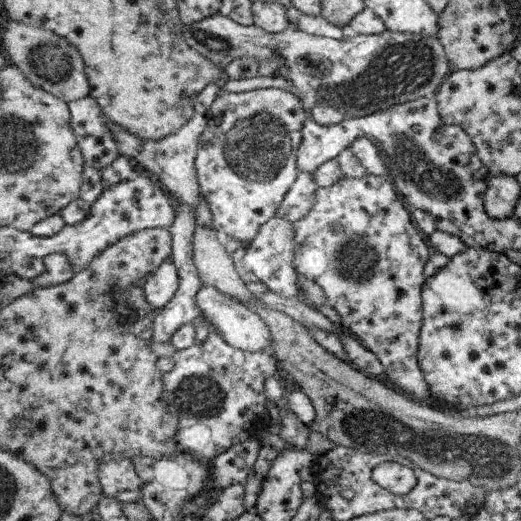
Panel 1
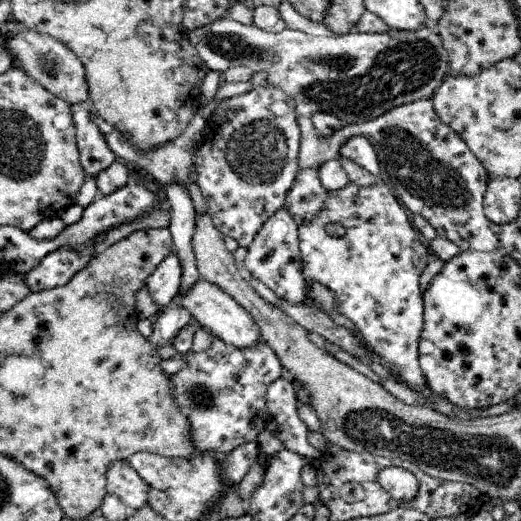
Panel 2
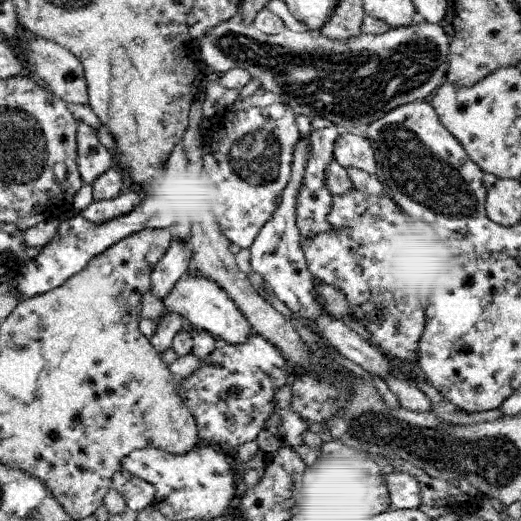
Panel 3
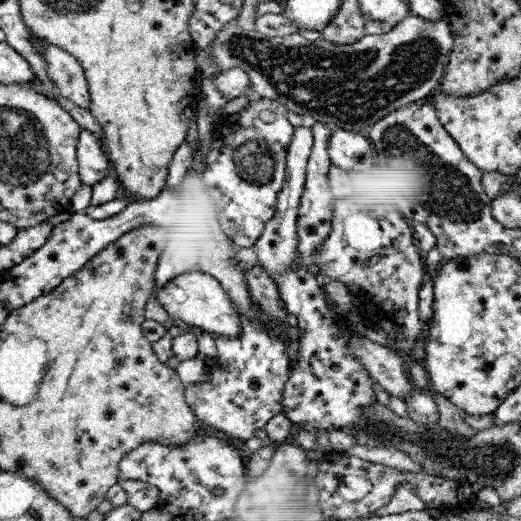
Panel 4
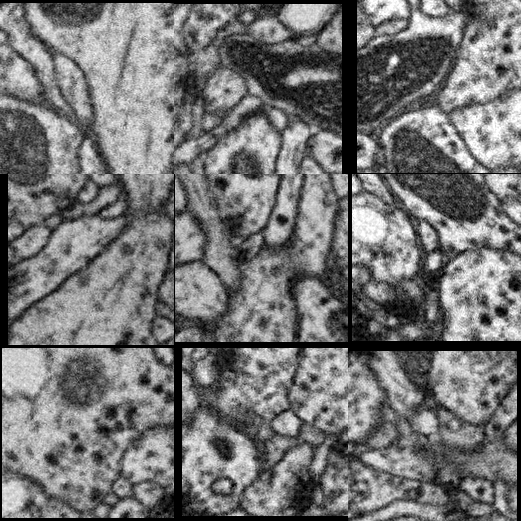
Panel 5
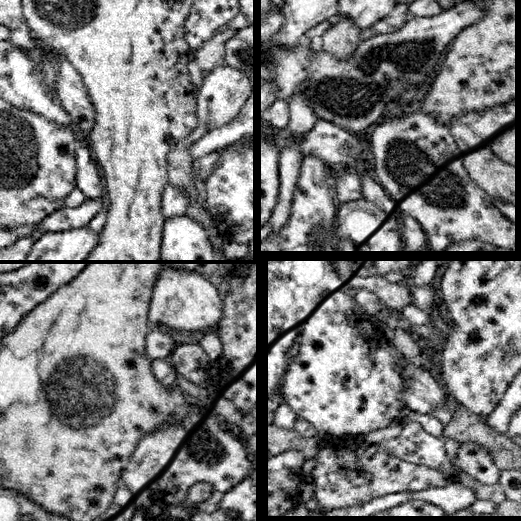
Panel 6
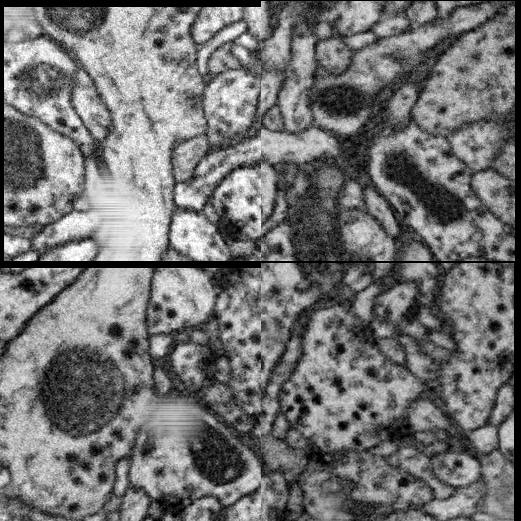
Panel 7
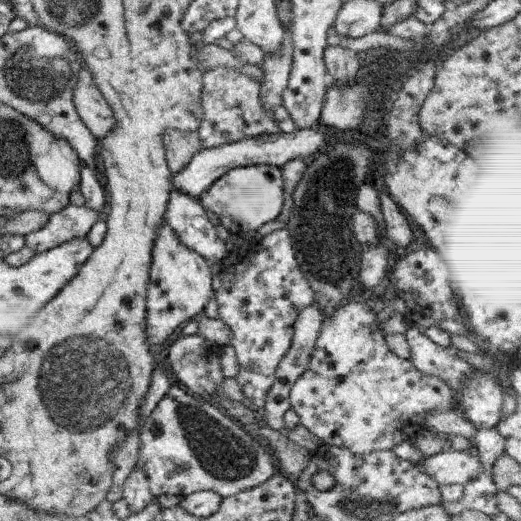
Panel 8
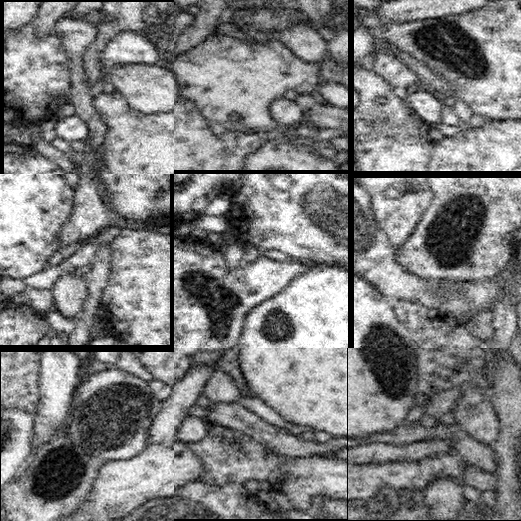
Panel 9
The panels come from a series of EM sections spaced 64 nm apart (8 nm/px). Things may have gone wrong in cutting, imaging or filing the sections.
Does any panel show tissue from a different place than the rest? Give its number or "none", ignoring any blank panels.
9

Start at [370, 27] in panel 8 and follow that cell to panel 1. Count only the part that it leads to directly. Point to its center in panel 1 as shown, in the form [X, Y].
[399, 4]

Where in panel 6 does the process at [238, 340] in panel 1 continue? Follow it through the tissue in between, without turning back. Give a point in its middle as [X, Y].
[187, 302]

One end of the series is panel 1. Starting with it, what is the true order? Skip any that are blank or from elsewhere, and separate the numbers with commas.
1, 2, 3, 4, 5, 6, 7, 8

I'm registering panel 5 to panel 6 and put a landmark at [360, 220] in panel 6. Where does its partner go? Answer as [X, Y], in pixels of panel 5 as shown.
[365, 218]

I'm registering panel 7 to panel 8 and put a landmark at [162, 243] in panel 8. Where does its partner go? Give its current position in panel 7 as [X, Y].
[166, 249]

